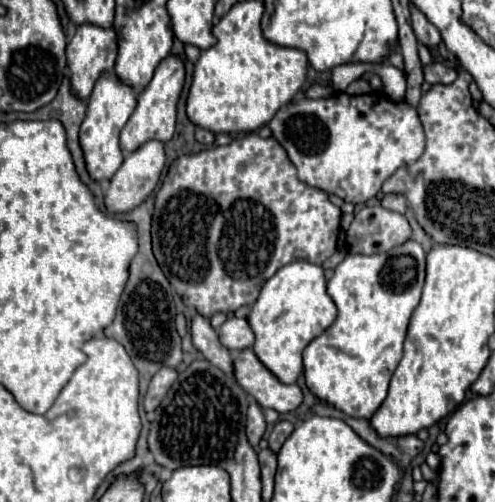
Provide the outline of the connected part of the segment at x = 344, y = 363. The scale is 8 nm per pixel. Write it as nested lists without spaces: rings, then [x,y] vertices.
[[[408,240],[386,254],[348,254],[344,262],[340,262],[334,270],[334,276],[328,280],[328,294],[338,306],[338,316],[330,328],[326,328],[320,336],[316,336],[304,348],[304,374],[306,386],[320,400],[336,406],[352,418],[372,418],[378,406],[384,402],[388,392],[388,382],[402,358],[402,344],[406,336],[406,328],[414,308],[420,302],[422,286],[424,286],[424,268],[426,268],[426,252],[414,240]]]

